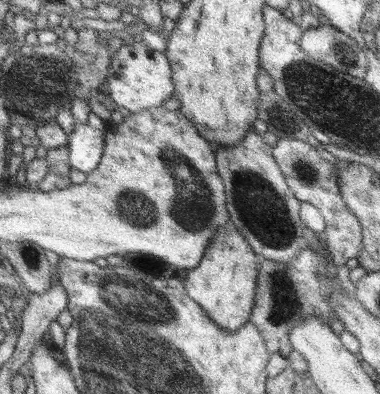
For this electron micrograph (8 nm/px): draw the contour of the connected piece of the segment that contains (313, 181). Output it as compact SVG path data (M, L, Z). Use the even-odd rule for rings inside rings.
M290 138L278 139L272 149L273 157L280 167L290 192L299 200L316 206L324 218L324 238L328 255L336 267L346 265L350 258L356 258L362 250L362 228L360 221L348 210L338 186L337 168L322 159L311 145Z

